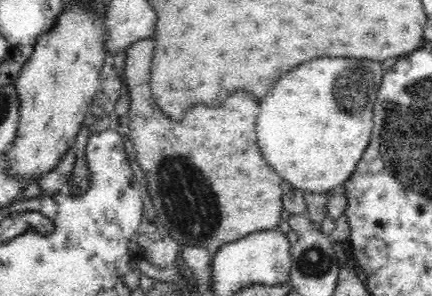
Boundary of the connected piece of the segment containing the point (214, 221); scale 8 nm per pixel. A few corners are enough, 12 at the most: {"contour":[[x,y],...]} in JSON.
{"contour":[[153,37],[125,49],[136,160],[161,223],[213,256],[277,228],[282,179],[233,93],[175,123]]}

